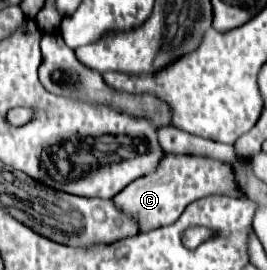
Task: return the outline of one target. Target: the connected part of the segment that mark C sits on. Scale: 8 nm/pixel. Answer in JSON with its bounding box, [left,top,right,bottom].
[113,153,243,233]

